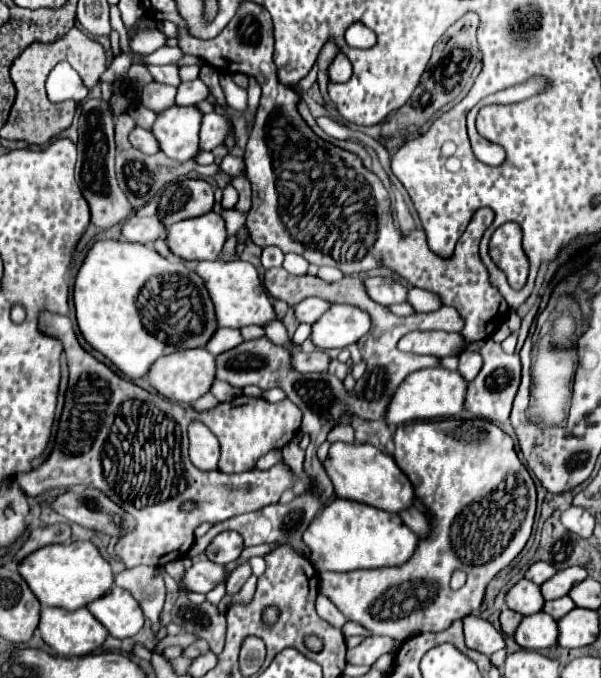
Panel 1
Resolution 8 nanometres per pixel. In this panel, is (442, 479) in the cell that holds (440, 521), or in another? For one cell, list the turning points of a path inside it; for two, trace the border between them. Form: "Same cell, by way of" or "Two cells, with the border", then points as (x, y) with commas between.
Same cell, by way of (445, 522)

